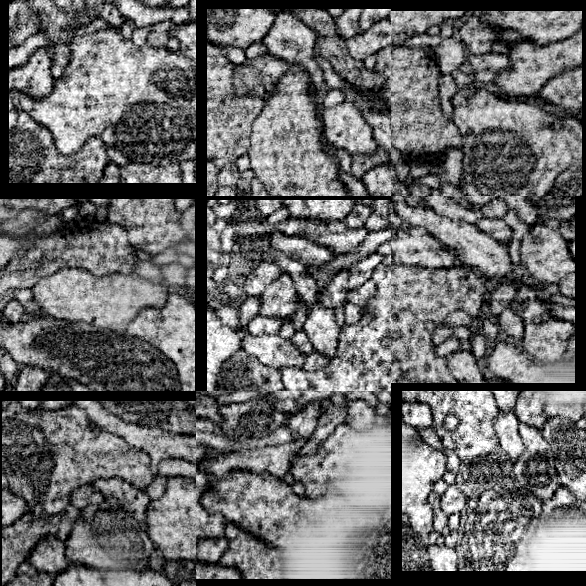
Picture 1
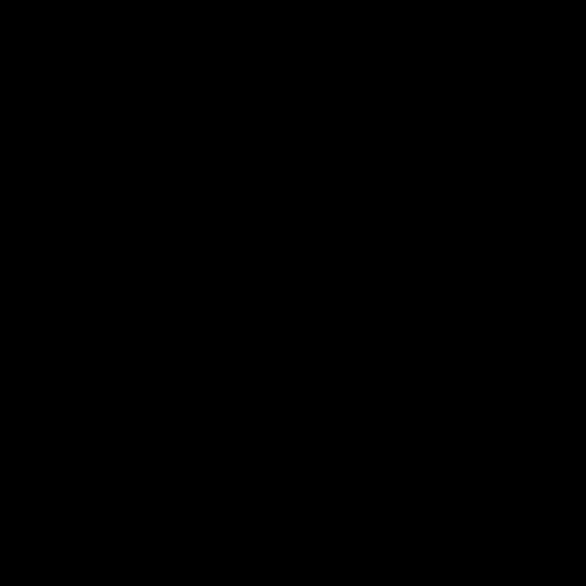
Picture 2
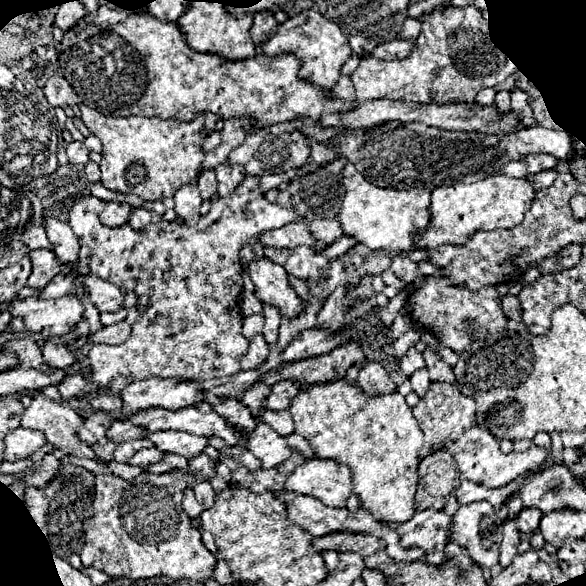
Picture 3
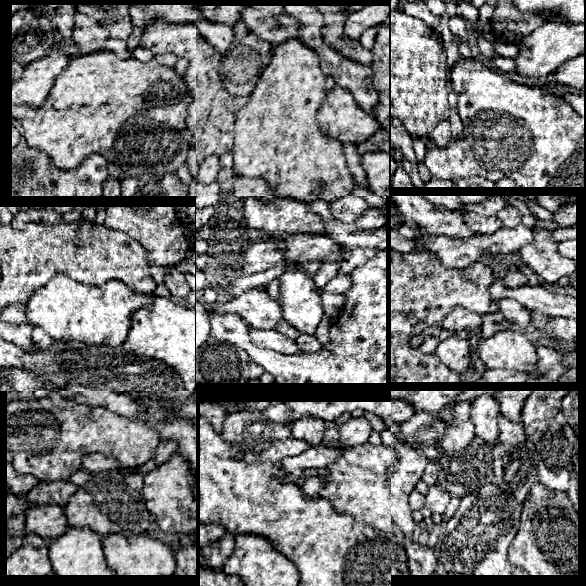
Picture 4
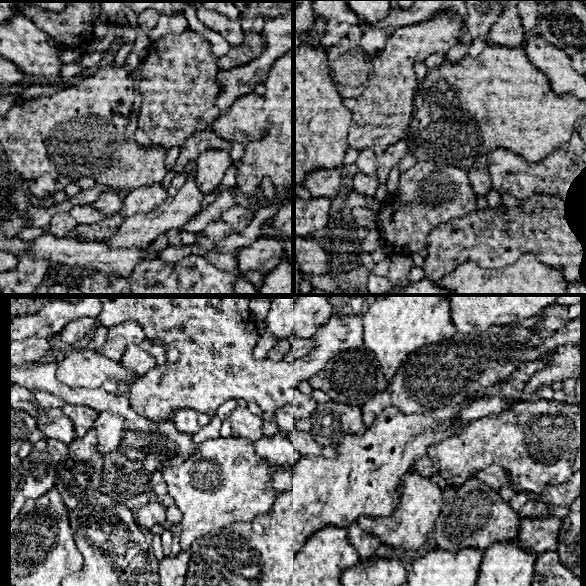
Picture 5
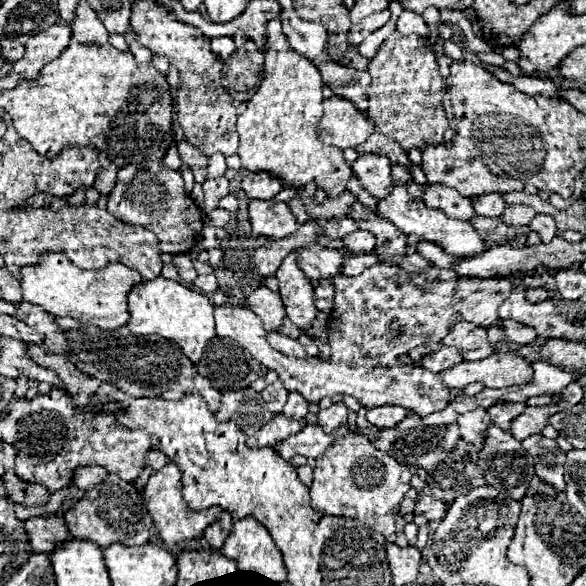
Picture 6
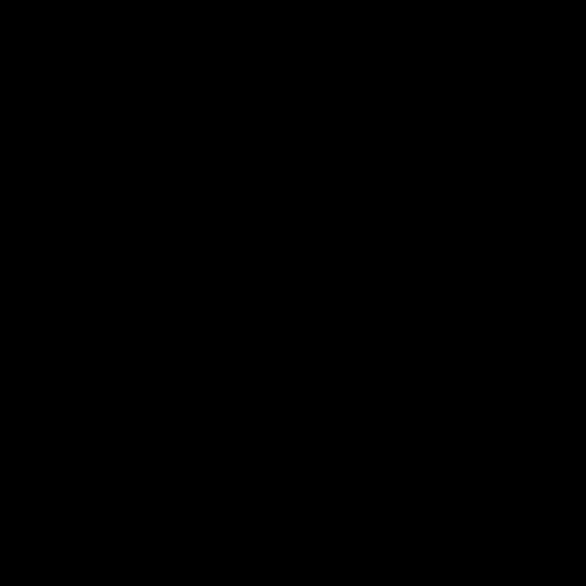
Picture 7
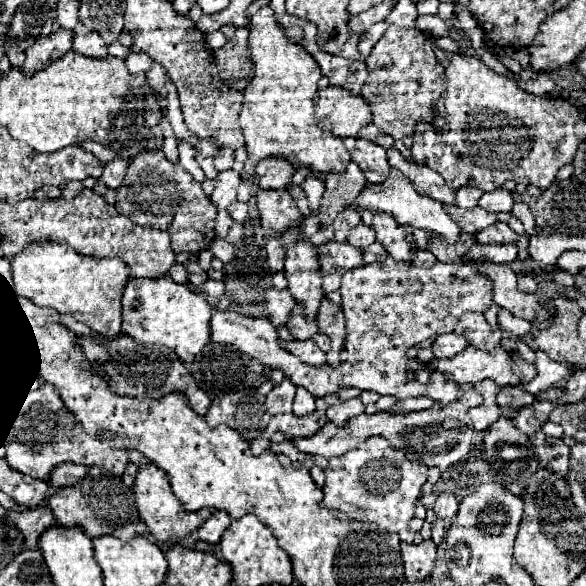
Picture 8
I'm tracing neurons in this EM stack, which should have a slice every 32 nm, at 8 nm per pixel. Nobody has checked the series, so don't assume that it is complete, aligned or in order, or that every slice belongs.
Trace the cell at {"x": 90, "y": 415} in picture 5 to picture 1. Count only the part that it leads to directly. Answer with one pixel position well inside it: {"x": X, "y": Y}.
{"x": 530, "y": 406}

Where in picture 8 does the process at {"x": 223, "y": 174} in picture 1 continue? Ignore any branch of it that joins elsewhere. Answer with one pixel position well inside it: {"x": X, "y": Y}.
{"x": 225, "y": 157}

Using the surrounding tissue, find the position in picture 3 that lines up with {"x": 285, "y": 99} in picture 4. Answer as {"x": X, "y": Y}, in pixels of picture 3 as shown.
{"x": 388, "y": 469}

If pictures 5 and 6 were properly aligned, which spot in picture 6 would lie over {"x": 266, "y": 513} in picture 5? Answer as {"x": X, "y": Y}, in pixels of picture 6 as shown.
{"x": 317, "y": 506}

